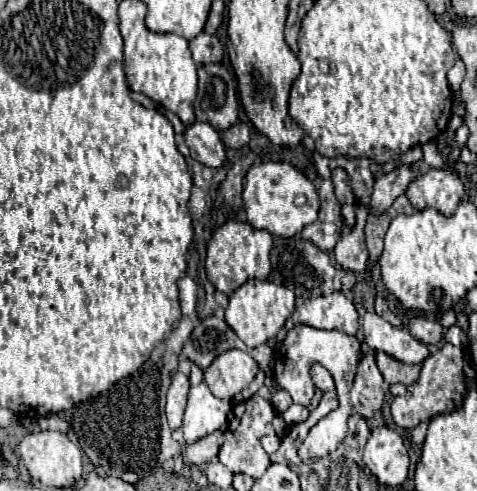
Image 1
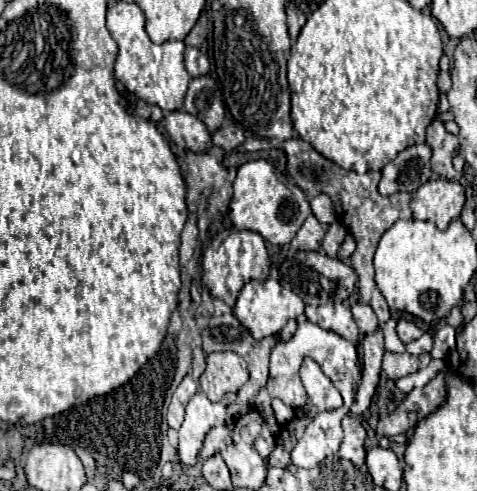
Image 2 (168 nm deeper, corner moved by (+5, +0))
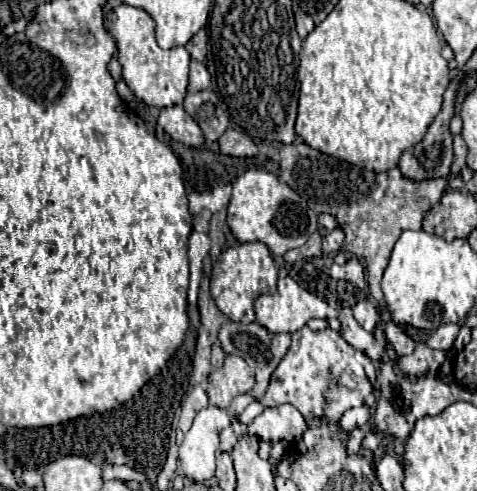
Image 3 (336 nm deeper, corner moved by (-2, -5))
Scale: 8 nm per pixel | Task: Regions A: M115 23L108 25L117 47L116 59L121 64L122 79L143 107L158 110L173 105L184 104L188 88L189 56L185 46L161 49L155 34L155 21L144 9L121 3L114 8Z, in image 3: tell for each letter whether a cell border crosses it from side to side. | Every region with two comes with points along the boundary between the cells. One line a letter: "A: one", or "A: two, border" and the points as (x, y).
A: one

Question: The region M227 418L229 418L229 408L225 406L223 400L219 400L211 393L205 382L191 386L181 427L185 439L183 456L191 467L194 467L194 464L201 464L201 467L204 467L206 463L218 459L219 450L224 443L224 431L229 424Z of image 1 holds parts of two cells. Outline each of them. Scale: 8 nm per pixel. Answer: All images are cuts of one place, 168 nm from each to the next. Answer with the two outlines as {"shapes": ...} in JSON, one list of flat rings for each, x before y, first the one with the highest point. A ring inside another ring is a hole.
{"shapes":[[[205,382,192,385,182,420,182,432,186,444,201,441,215,431,227,430,229,408,219,400]],[[215,431,194,444,184,443,183,456,186,457,191,467,194,467,194,464,201,464,201,467,204,467,206,463,218,459,219,450,223,443,224,431]]]}

